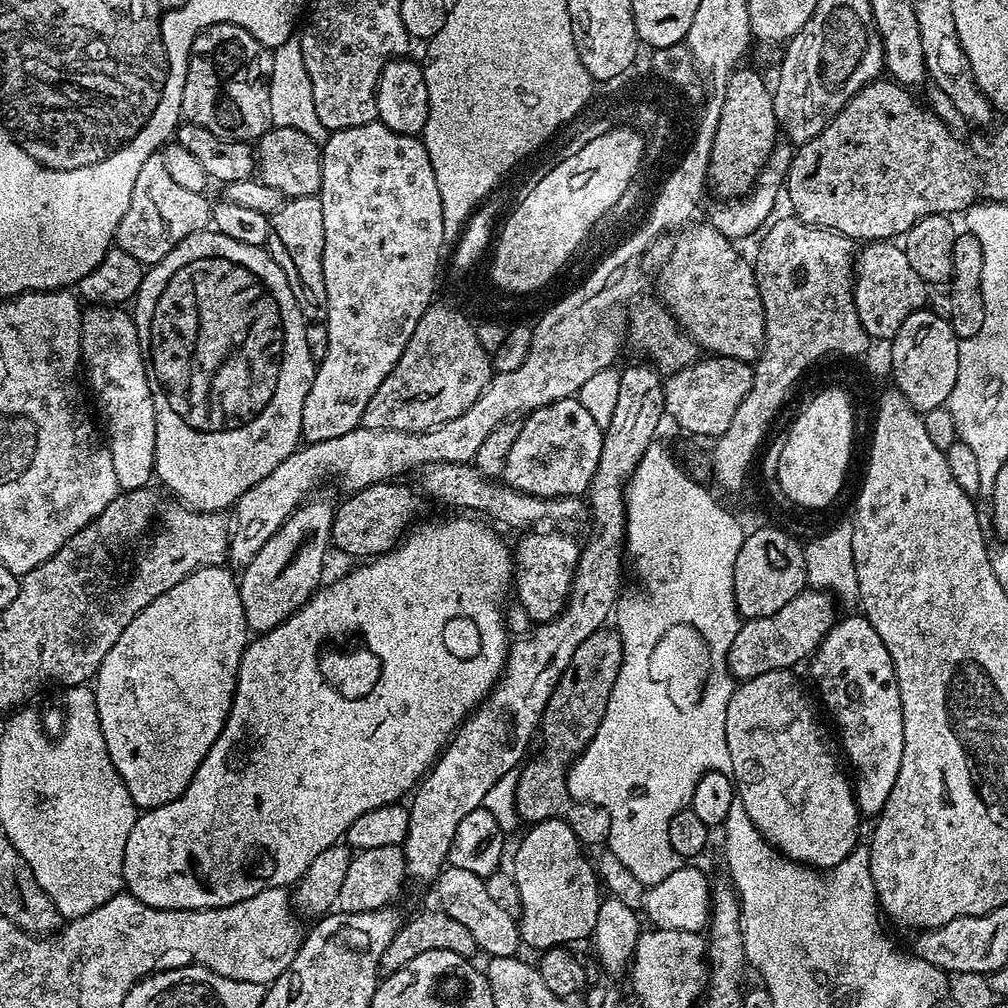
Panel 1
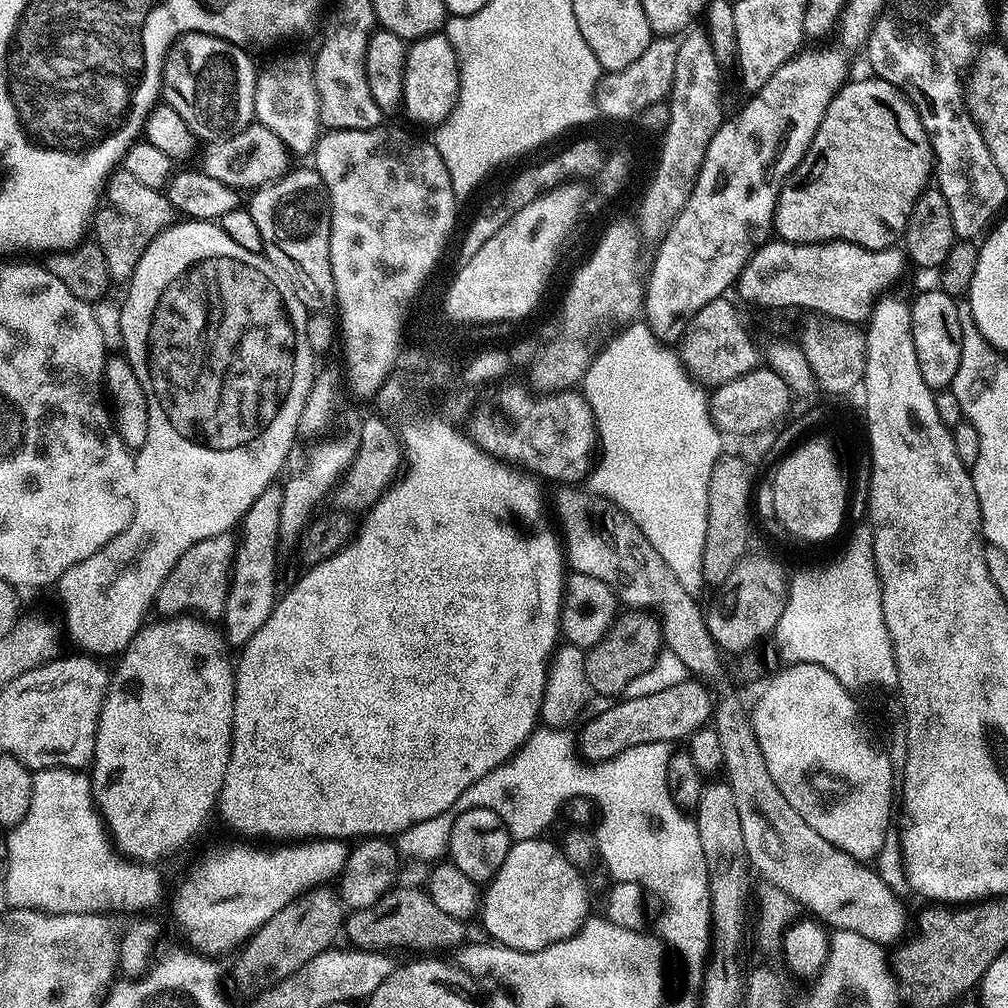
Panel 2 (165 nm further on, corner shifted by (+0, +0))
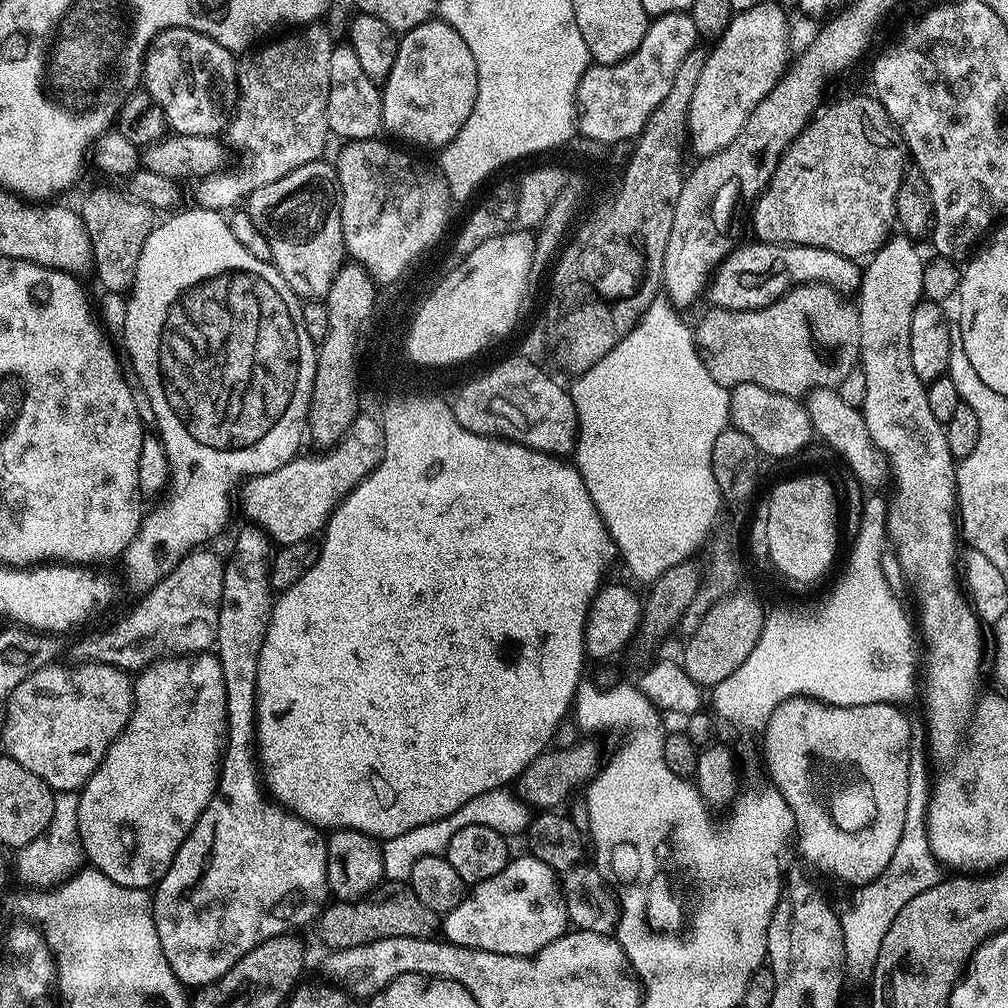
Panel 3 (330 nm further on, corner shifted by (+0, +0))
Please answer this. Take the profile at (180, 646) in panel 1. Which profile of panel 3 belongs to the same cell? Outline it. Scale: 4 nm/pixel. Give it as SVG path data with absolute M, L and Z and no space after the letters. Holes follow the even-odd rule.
M197 654L187 658L165 658L157 660L155 664L143 669L135 677L134 702L132 713L128 719L120 737L110 746L110 750L104 755L103 762L94 770L94 774L84 783L83 788L79 789L78 795L78 834L80 835L80 846L84 850L87 863L91 867L98 869L110 882L118 886L127 888L146 888L155 889L160 883L160 879L170 870L170 862L174 854L182 846L182 842L190 834L190 830L198 822L202 810L210 802L210 798L216 792L216 782L220 778L220 761L222 759L222 745L226 739L228 723L226 722L226 681L222 678L222 666L220 659L214 654Z

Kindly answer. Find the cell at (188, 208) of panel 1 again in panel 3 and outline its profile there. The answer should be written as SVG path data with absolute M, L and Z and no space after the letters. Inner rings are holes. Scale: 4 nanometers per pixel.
M92 192L85 198L84 205L79 205L78 208L86 234L90 238L96 276L100 279L104 292L124 294L131 289L142 246L146 246L146 238L154 227L153 209L127 195L124 196L118 196L114 192Z

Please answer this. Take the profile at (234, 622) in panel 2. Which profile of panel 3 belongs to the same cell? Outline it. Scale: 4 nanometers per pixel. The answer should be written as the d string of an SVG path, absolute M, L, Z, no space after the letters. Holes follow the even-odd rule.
M244 526L244 529L236 536L236 549L232 557L224 564L224 581L222 582L222 602L218 614L218 634L214 645L214 655L220 659L222 666L222 678L226 681L226 722L228 731L222 745L222 759L220 761L220 778L216 782L216 792L210 798L206 810L198 818L198 822L190 830L188 837L182 842L178 854L170 862L170 870L160 879L160 883L154 889L152 897L152 917L154 926L158 930L158 942L162 942L162 954L166 954L166 962L170 962L170 970L179 978L180 983L192 990L199 990L205 984L212 984L218 978L222 978L237 964L239 960L250 950L254 950L259 944L275 936L286 936L295 933L295 928L308 924L317 919L322 911L322 905L329 899L328 875L326 874L326 846L328 841L325 833L314 824L308 824L301 816L295 816L289 812L283 804L276 803L270 798L262 783L262 765L258 759L258 745L256 742L256 679L258 678L258 658L262 650L262 642L266 638L268 623L272 617L272 605L274 593L268 583L268 566L270 563L270 541L258 528Z

